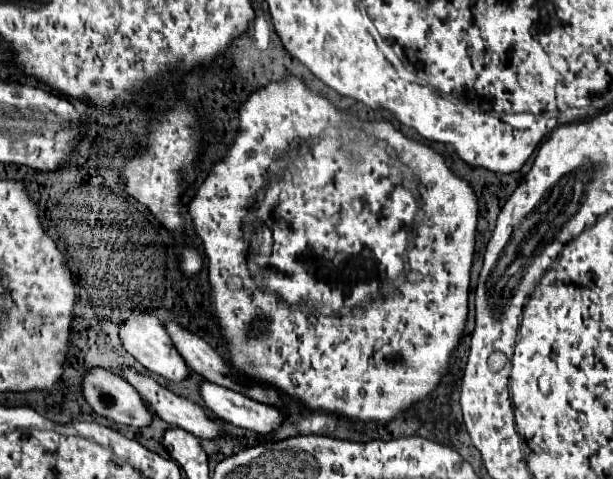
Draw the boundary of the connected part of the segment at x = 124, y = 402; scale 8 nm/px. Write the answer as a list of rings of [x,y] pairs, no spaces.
[[[93,366],[93,368],[87,368],[81,376],[81,390],[83,390],[83,396],[87,400],[87,404],[99,414],[99,416],[105,416],[107,420],[111,422],[117,422],[117,424],[127,424],[127,426],[147,426],[151,422],[151,412],[147,408],[147,404],[139,398],[139,394],[135,392],[133,386],[129,386],[121,376],[113,374],[111,370],[105,370],[101,366]]]

